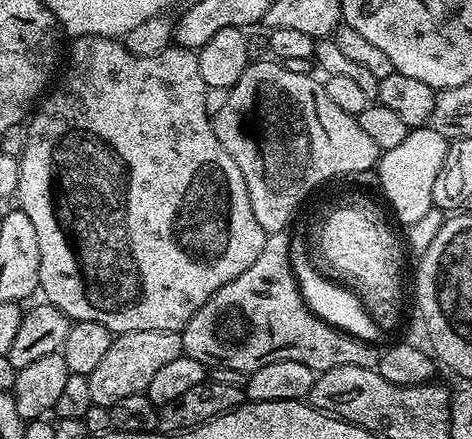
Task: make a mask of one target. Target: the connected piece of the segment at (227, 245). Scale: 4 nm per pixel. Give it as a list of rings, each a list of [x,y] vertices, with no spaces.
[[[79,37],[73,44],[74,46],[70,49],[70,62],[66,65],[66,74],[63,75],[62,82],[58,86],[55,84],[41,98],[40,104],[33,110],[32,116],[29,118],[26,131],[26,146],[21,157],[18,158],[20,179],[18,180],[16,201],[24,211],[24,215],[28,215],[28,219],[32,219],[32,223],[36,226],[36,239],[40,242],[38,287],[41,296],[46,296],[43,297],[45,304],[55,305],[60,311],[64,311],[64,315],[70,318],[71,322],[91,321],[92,323],[104,323],[104,327],[108,327],[110,332],[115,335],[131,333],[132,331],[179,332],[186,326],[188,319],[192,319],[192,315],[196,315],[196,311],[200,311],[200,307],[204,307],[204,303],[208,303],[208,299],[212,299],[212,295],[216,291],[220,291],[220,287],[224,287],[224,283],[232,283],[232,279],[236,279],[244,271],[248,271],[248,267],[252,267],[252,263],[256,263],[256,255],[260,255],[260,251],[264,251],[264,243],[268,234],[266,230],[260,227],[260,223],[256,223],[256,215],[252,215],[252,203],[248,199],[248,187],[244,183],[244,175],[240,175],[240,167],[236,167],[232,155],[228,155],[228,151],[224,151],[220,139],[216,139],[214,134],[211,114],[207,113],[204,107],[204,95],[206,94],[207,87],[204,79],[200,79],[200,63],[198,62],[197,52],[189,49],[167,47],[167,49],[160,51],[156,55],[138,57],[130,52],[121,40],[114,37]]]

